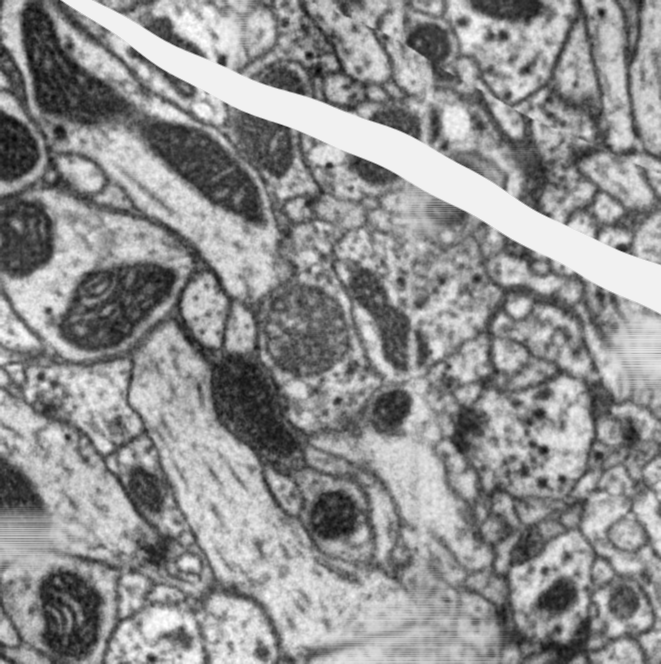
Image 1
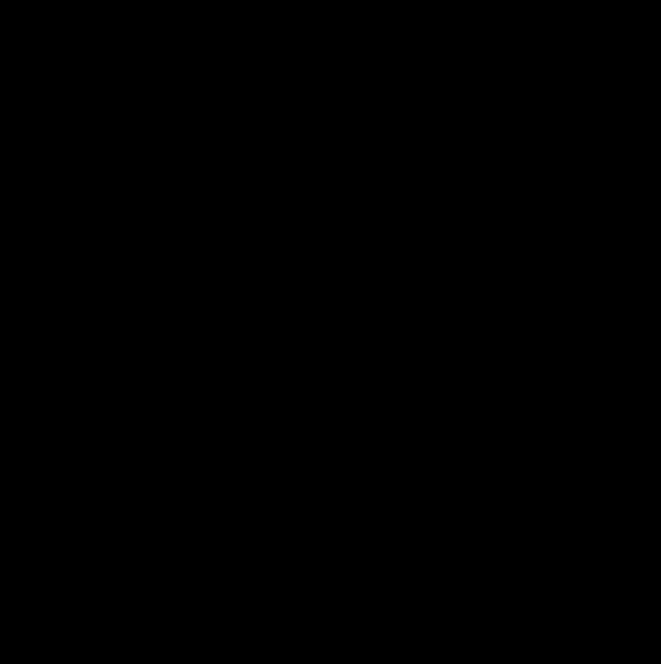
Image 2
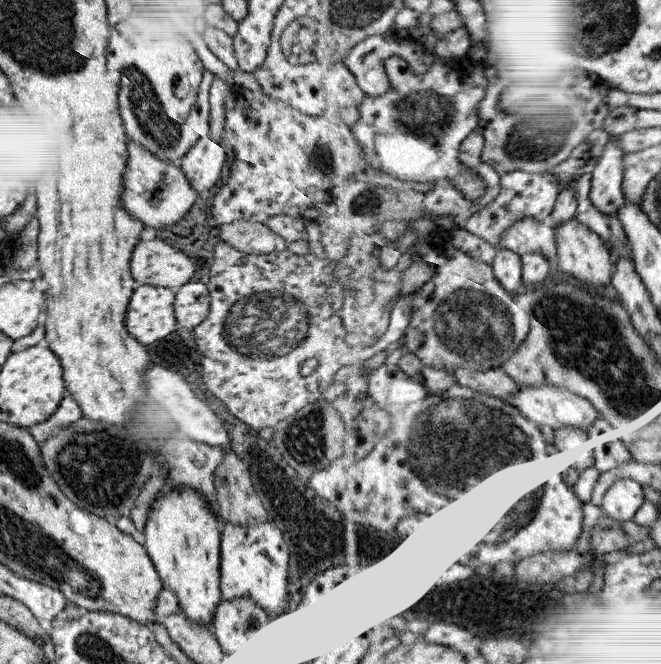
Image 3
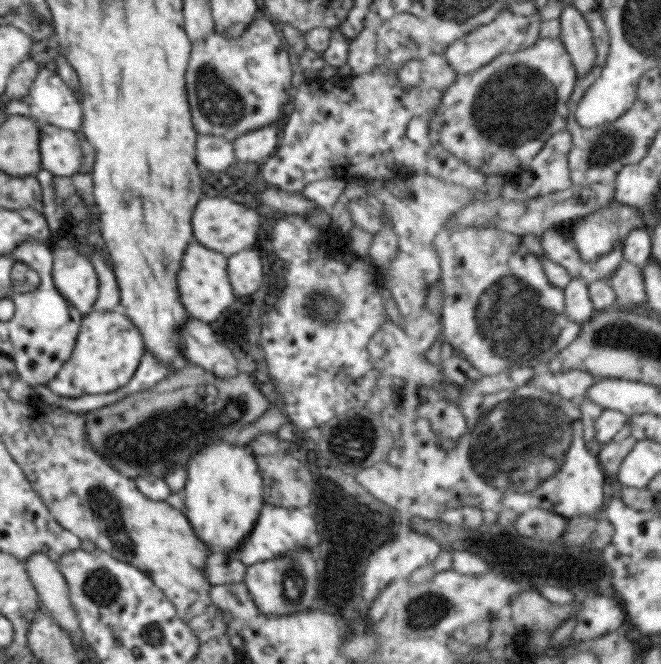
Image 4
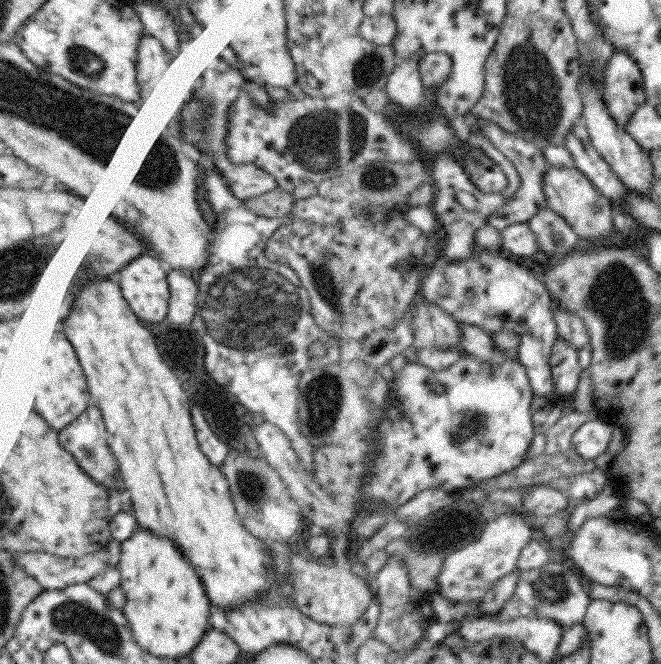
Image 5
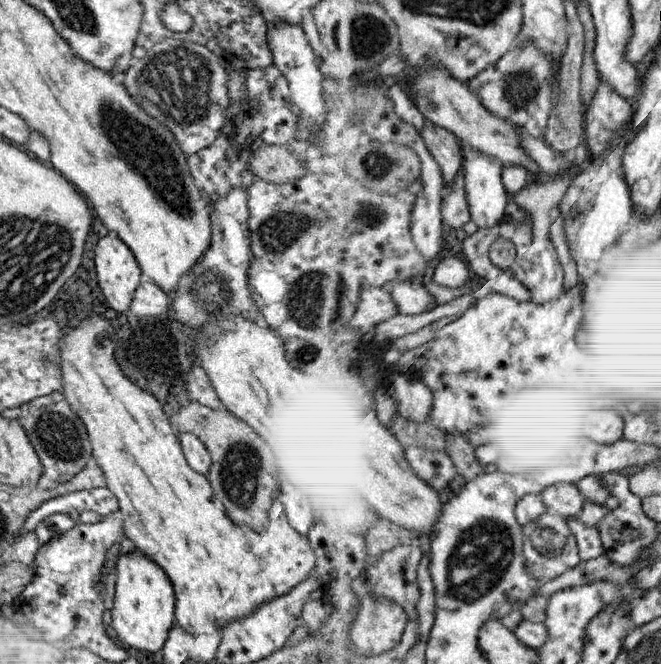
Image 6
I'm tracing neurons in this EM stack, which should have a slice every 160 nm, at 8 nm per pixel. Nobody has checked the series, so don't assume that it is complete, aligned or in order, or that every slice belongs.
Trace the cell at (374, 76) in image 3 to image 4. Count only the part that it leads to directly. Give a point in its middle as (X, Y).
(509, 32)

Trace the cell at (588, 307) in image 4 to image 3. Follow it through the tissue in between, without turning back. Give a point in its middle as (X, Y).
(508, 266)

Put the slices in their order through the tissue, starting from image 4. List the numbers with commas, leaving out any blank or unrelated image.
4, 3, 5, 1, 6

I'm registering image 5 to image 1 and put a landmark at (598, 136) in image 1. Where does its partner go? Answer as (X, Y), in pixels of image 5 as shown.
(548, 141)

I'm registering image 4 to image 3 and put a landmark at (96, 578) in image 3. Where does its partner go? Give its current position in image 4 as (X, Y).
(122, 530)

